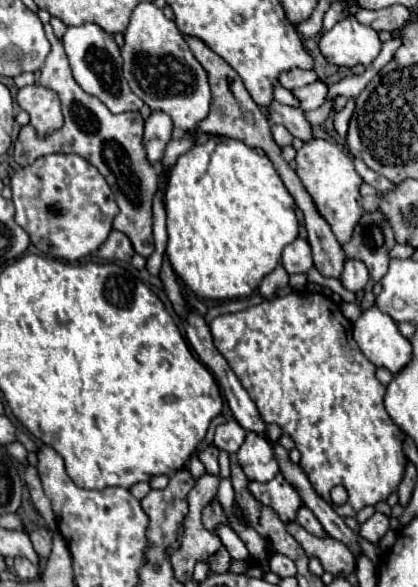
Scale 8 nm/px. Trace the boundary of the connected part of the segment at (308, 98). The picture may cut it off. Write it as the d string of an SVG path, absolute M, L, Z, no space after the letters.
M314 81L314 83L310 83L310 85L304 85L304 87L296 89L294 95L300 99L302 109L304 109L304 111L310 111L310 109L318 109L318 107L326 101L328 87L326 87L326 83L322 83L322 81Z

